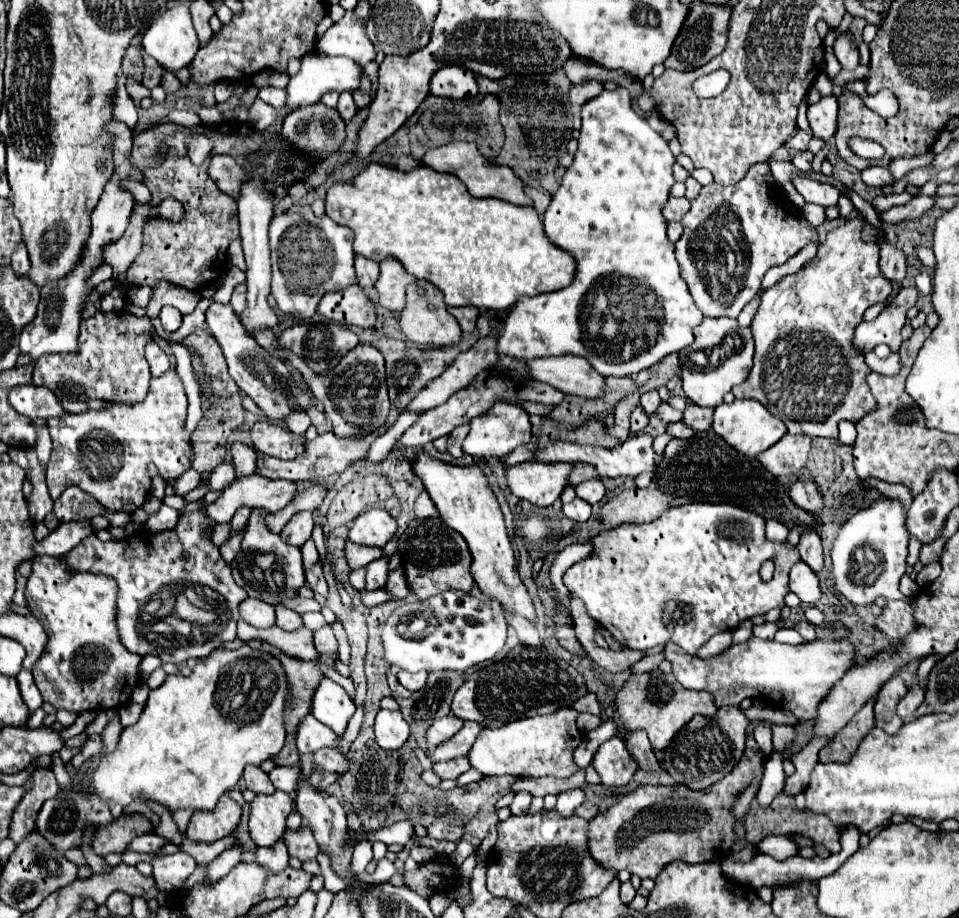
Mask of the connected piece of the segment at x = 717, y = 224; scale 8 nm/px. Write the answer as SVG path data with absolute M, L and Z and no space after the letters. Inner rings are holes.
M768 162L754 164L740 180L740 184L720 186L712 182L708 186L702 186L698 198L692 200L690 212L682 218L682 226L684 234L676 242L676 258L682 266L682 276L690 286L690 294L694 296L694 304L702 310L704 316L712 318L736 318L742 308L758 294L762 278L772 266L784 264L810 242L818 244L816 228L806 222L802 212L788 200L788 196L776 184Z

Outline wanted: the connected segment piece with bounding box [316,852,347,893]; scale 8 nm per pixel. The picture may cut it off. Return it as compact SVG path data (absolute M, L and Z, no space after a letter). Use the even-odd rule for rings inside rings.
M319 852L316 858L321 874L324 877L324 887L331 892L337 893L347 888L347 882L339 878L330 868L329 859L326 853Z

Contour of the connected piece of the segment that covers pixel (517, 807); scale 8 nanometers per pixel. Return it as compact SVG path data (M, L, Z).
M518 792L514 802L512 802L512 806L510 806L510 810L512 810L512 814L528 814L530 804L532 804L532 794Z

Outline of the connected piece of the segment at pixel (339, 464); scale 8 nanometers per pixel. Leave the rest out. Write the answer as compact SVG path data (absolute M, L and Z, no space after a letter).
M384 426L380 432L372 432L372 436L352 436L352 440L344 440L338 438L334 432L328 432L324 436L318 436L316 440L304 440L304 452L300 456L296 456L294 460L280 460L268 454L258 452L258 472L266 474L268 478L284 478L284 480L320 480L320 478L328 478L332 474L340 474L344 472L352 462L360 460L362 456L366 456L366 450L370 446L372 440L376 440L388 426Z

